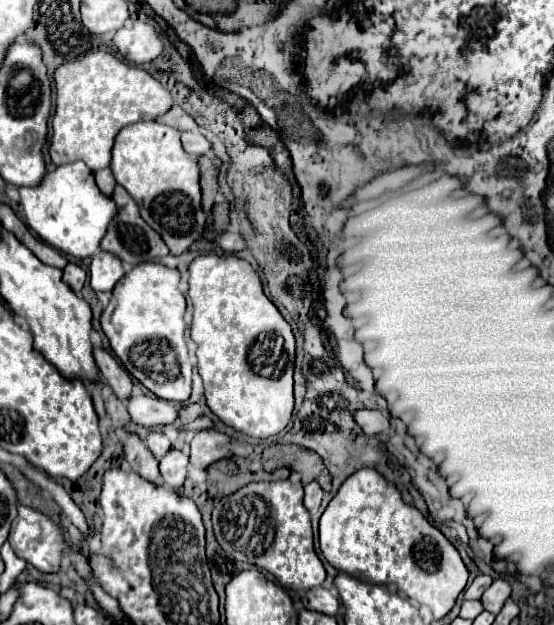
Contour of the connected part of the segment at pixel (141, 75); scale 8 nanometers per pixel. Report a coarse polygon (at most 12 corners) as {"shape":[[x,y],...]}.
{"shape":[[108,52],[54,74],[56,166],[86,162],[112,194],[116,134],[176,104]]}

